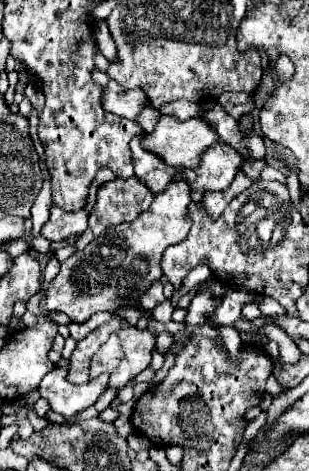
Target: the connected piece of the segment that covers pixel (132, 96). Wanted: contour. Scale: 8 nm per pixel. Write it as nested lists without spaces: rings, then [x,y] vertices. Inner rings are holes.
[[[113,79],[103,89],[103,109],[111,111],[119,117],[137,119],[139,113],[149,105],[147,93],[139,89],[125,89],[119,87]]]

